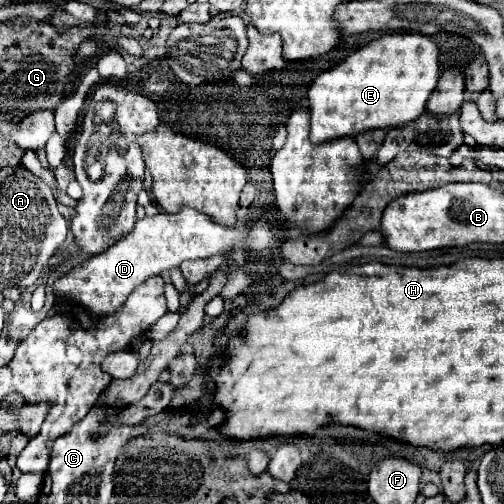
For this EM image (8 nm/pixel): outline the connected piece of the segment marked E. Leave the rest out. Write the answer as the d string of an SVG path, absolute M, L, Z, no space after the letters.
M384 34L366 46L354 50L348 58L322 72L308 90L308 106L312 114L312 142L320 144L338 136L356 136L362 130L370 128L394 128L416 120L426 110L426 100L434 92L440 76L438 66L438 48L436 44L422 34Z

